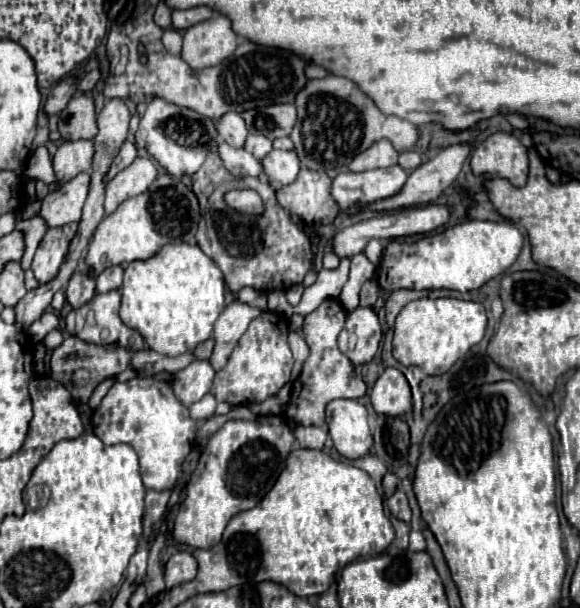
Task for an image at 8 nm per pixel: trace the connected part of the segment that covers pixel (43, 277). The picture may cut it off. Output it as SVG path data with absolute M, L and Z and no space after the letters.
M76 222L60 226L60 228L48 228L46 236L42 238L42 242L36 250L34 262L32 262L32 272L40 284L56 278L56 274L68 254L68 246L70 246L72 238L76 236L76 230L78 230Z

